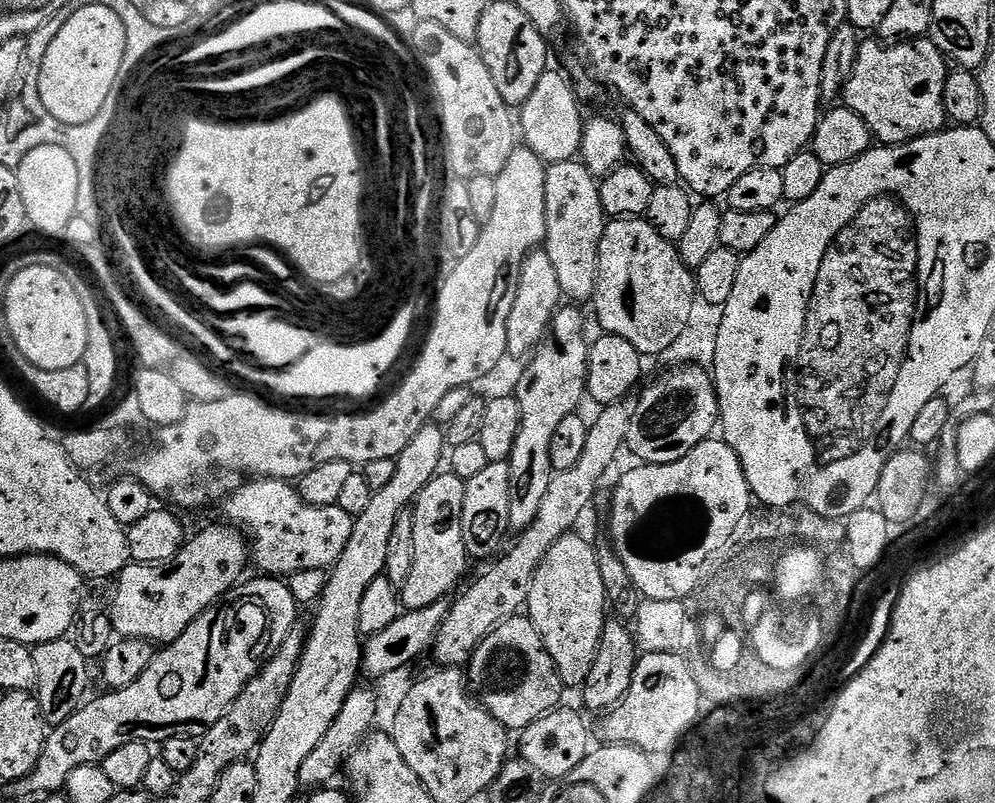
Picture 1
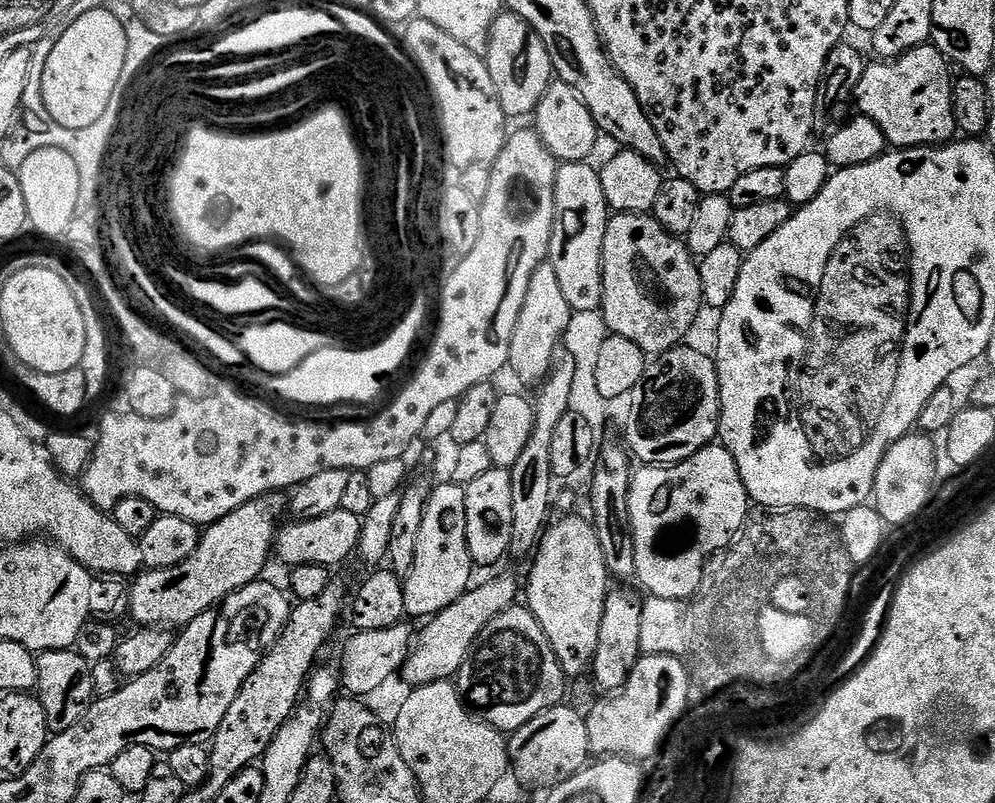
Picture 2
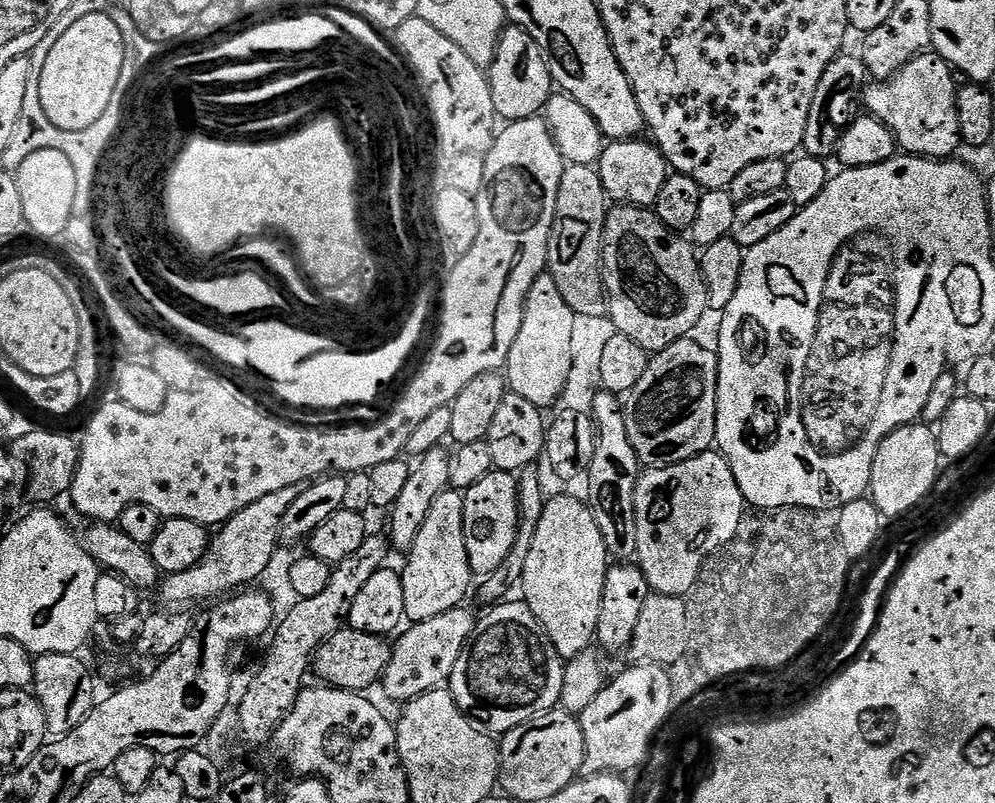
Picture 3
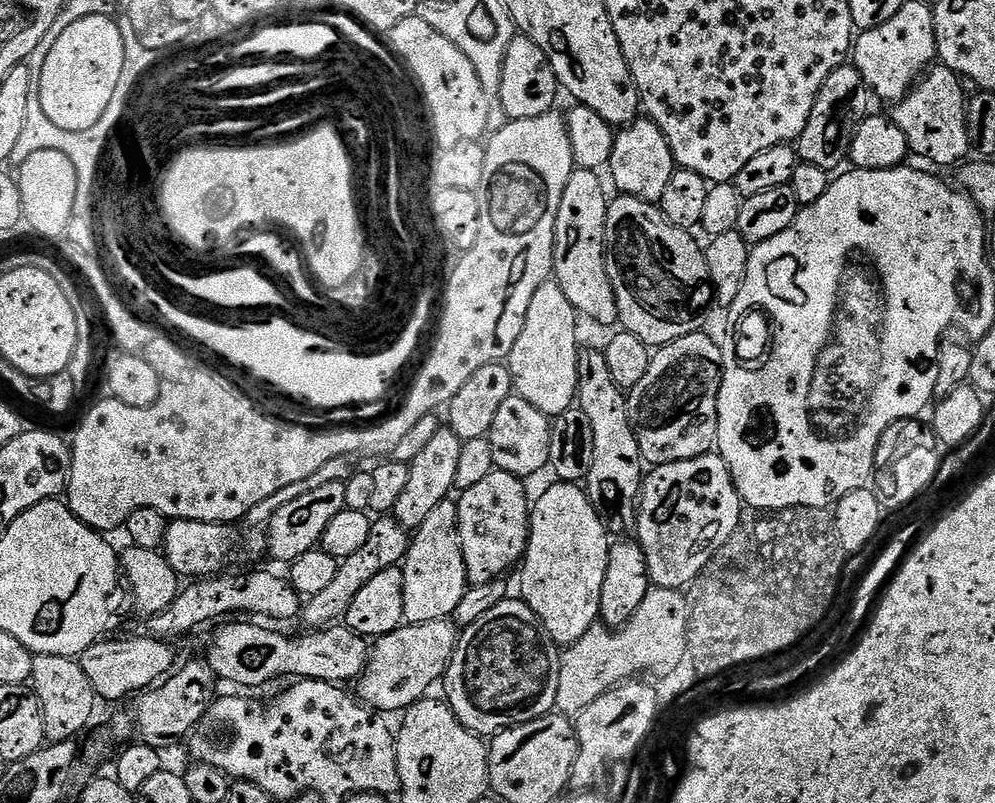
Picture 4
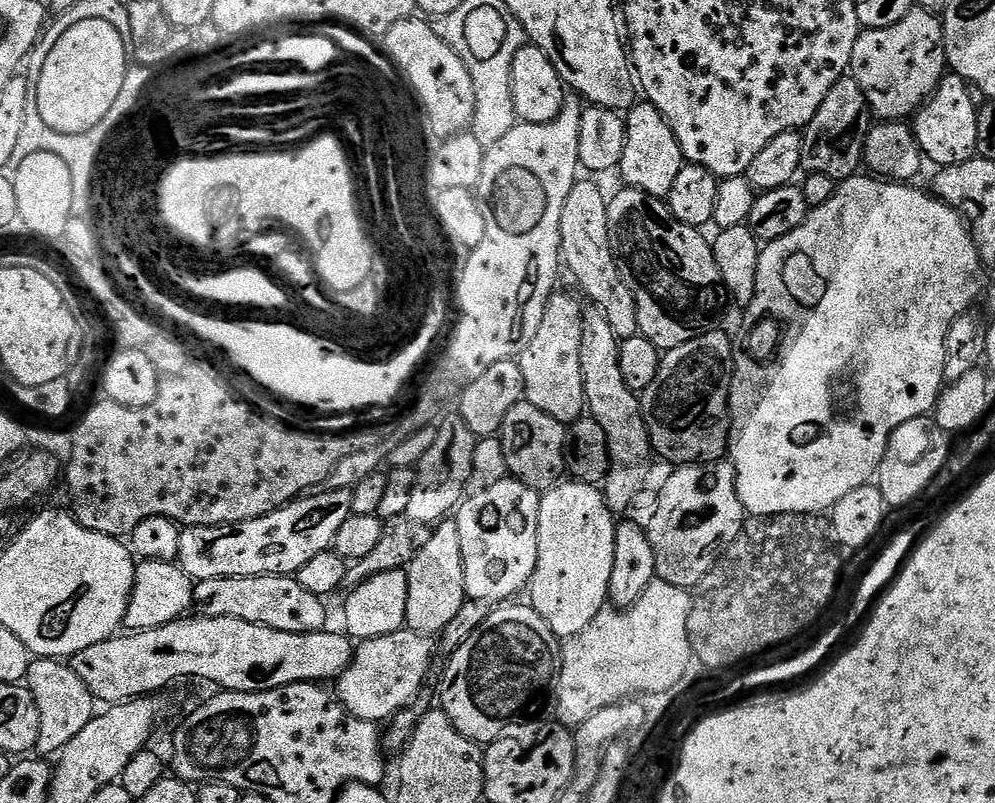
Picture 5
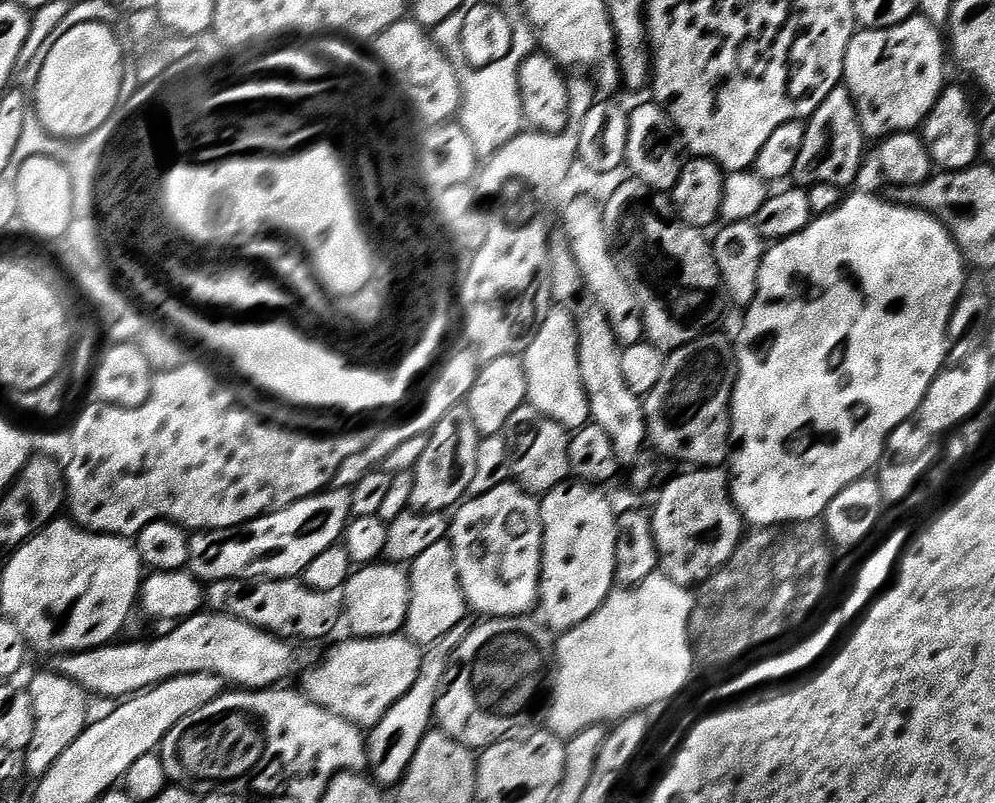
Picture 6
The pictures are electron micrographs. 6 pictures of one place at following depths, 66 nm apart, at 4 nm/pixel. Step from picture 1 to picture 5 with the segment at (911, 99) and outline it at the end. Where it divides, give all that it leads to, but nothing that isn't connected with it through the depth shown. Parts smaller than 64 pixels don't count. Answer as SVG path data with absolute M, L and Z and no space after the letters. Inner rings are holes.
M955 74L945 75L911 121L910 127L916 134L921 152L940 168L964 164L977 155L978 104L972 101L972 96L974 92L967 80Z

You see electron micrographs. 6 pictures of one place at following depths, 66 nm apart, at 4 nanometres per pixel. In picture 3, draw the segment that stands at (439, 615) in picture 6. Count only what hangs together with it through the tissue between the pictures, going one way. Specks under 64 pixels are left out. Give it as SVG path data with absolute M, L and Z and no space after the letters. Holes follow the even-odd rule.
M449 490L434 498L434 506L430 506L430 514L426 514L426 522L422 522L422 530L418 530L418 538L414 538L412 547L406 553L404 568L402 567L402 591L406 593L405 617L412 624L421 624L430 618L438 618L438 614L446 614L450 610L461 607L468 596L468 587L474 581L474 573L466 554L466 534L464 533L464 492Z

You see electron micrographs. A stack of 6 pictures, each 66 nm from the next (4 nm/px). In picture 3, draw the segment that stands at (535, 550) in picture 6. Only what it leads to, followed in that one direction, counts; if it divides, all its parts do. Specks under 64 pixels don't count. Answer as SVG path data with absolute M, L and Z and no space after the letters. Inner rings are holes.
M494 470L482 478L482 482L474 482L464 492L464 533L466 534L466 554L472 567L473 573L477 577L483 578L498 570L502 562L510 554L514 546L514 538L518 534L520 525L520 511L518 510L518 486L516 485L517 477L510 472L501 472Z

